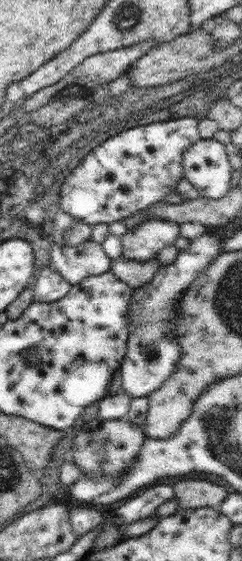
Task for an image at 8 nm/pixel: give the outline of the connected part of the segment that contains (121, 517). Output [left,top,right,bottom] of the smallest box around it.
[114,484,173,528]

